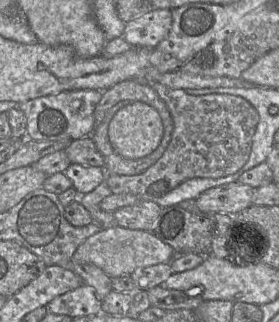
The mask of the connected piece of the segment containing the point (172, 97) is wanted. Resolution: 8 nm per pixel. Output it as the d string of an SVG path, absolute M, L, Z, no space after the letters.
M160 83L149 84L169 109L174 129L162 157L147 170L136 175L106 172L112 193L131 193L140 200L154 201L192 178L220 178L236 173L248 161L252 139L260 120L258 111L244 98L226 94L195 96L184 89Z

